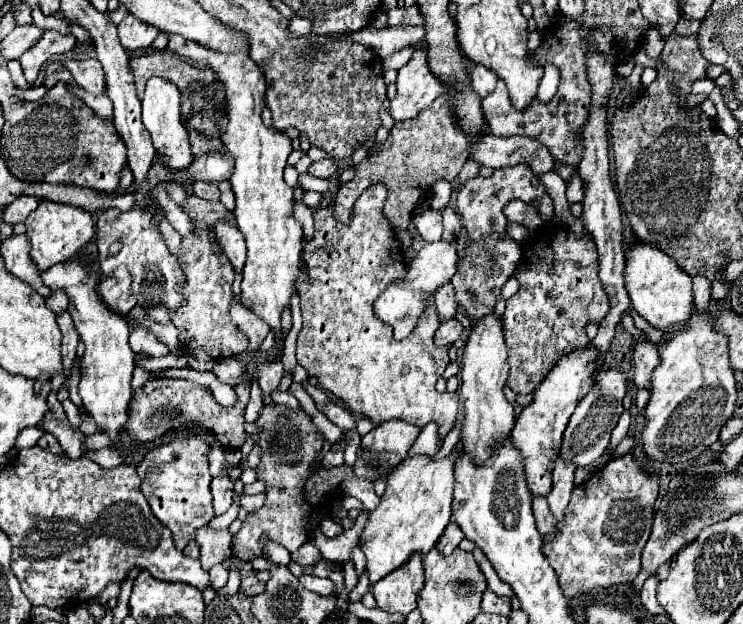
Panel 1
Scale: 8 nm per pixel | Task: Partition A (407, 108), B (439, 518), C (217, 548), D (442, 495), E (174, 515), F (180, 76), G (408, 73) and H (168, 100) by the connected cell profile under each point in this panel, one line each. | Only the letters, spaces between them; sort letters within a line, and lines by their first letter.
A G
B D
C
E
F
H

